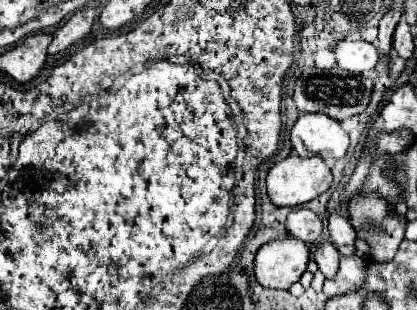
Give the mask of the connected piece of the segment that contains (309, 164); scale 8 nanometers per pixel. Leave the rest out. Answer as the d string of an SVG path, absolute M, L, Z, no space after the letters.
M287 156L269 170L265 184L267 196L275 206L295 208L323 194L331 180L331 170L321 158Z

